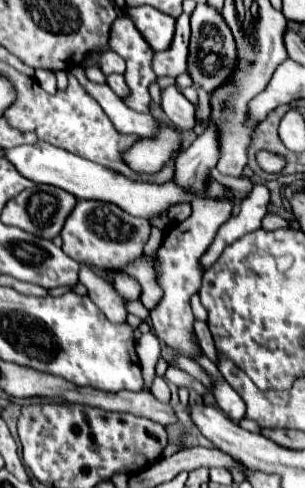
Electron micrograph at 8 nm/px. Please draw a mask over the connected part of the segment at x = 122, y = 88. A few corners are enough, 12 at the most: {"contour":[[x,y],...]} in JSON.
{"contour":[[110,74],[108,84],[118,96],[128,94],[122,74]]}

